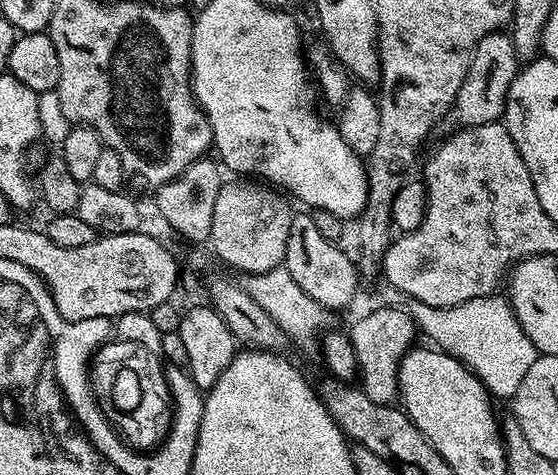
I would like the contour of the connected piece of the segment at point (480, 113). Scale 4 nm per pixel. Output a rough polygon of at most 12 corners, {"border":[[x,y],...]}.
{"border":[[489,32],[470,53],[452,105],[458,128],[503,119],[520,67],[514,41]]}

